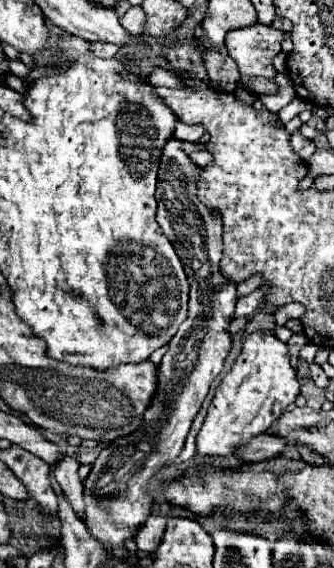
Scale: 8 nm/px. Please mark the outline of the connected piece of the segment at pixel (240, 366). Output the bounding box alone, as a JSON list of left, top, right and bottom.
[196,330,300,456]

